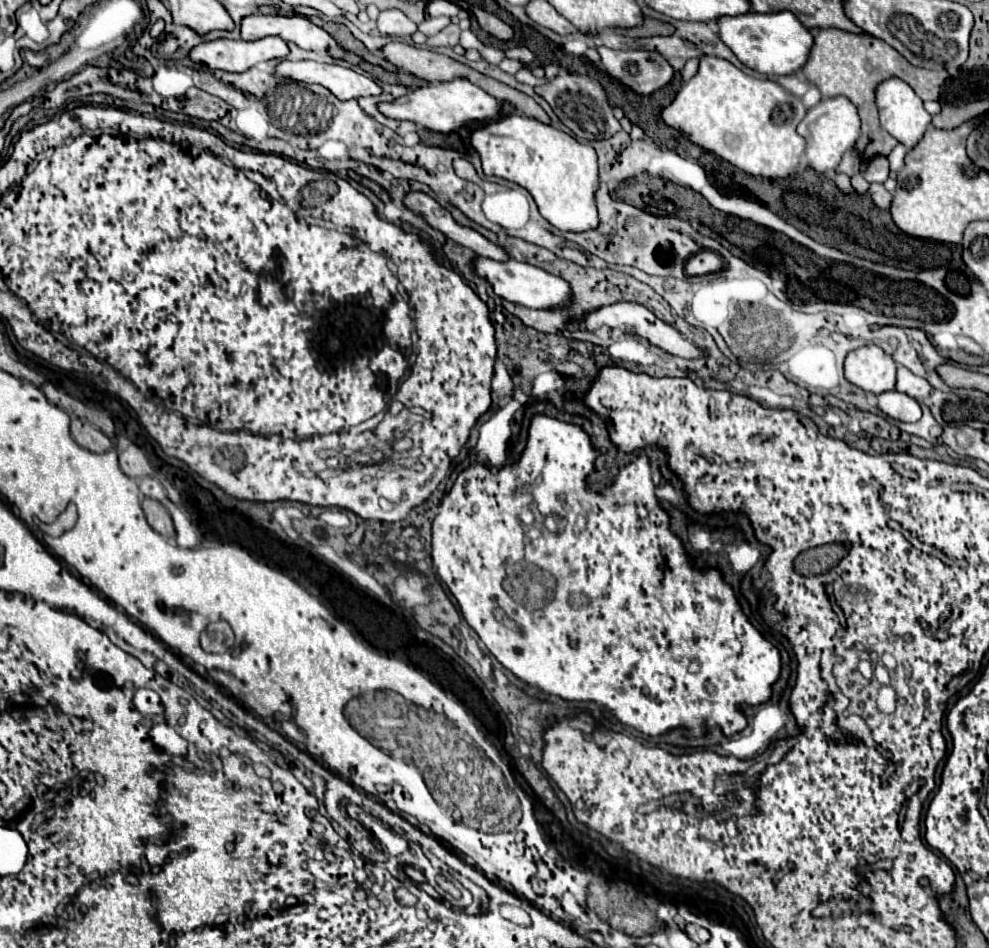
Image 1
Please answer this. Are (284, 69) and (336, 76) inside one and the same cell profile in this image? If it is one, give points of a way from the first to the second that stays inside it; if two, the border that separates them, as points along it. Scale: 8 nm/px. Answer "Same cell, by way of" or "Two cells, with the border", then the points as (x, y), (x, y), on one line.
Same cell, by way of (310, 72)

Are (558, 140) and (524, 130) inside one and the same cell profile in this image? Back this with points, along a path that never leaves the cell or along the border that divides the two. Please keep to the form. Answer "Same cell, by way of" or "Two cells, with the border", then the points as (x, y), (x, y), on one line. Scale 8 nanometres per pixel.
Same cell, by way of (538, 144)

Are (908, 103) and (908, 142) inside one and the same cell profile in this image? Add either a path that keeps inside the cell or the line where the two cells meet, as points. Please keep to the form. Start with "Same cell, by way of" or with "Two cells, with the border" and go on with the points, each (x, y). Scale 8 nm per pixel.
Same cell, by way of (905, 123)

